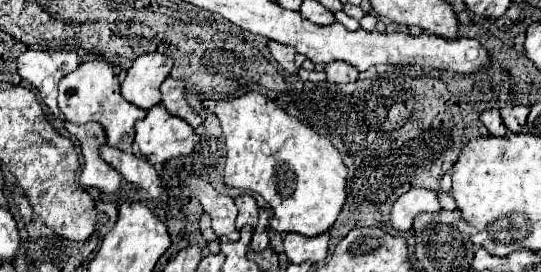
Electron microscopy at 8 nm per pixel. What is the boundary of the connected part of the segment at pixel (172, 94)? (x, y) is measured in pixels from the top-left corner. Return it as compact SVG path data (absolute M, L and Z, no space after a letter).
M167 78L161 84L161 104L167 108L169 114L183 118L185 122L189 122L193 128L197 128L201 124L201 116L197 116L191 106L185 102L185 94L183 94L183 82L175 80L175 78Z

